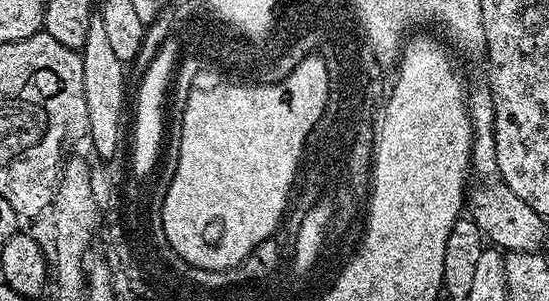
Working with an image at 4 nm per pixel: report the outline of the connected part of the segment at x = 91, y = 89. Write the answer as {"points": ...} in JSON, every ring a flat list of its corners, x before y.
{"points":[[96,16,88,24,88,40,82,45,82,63,84,64,84,100,86,113,84,122,90,125,90,142,94,150,102,158,110,158,118,150,122,142,122,113,126,110,126,70,127,67,116,56,111,42,108,41,108,31,104,29,104,20]]}

